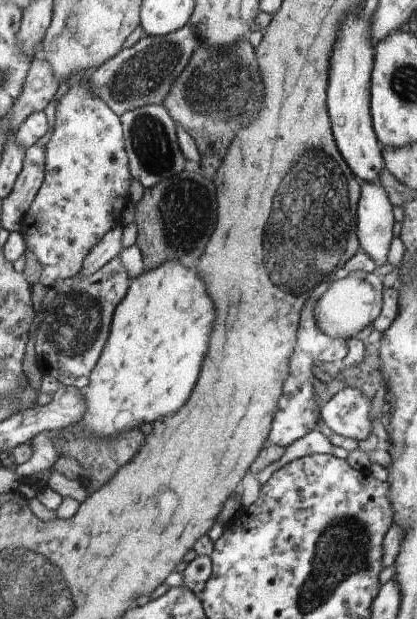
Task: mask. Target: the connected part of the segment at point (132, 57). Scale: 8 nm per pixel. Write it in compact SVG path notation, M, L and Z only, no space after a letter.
M191 21L168 36L146 35L134 46L122 48L114 58L110 58L92 73L89 78L92 90L96 96L107 102L118 116L148 104L164 105L174 82L180 78L198 46L200 40L194 34Z

